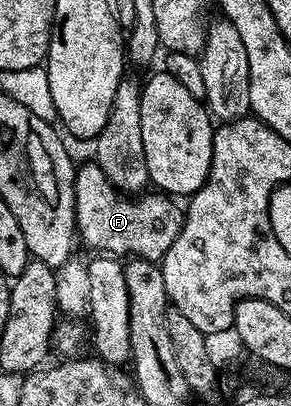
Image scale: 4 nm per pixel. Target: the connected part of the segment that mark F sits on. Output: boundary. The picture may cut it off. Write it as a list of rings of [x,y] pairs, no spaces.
[[[87,160],[84,166],[80,165],[75,171],[75,229],[77,231],[77,238],[82,245],[84,242],[89,249],[95,250],[91,252],[98,252],[103,256],[134,256],[136,258],[144,258],[156,264],[162,263],[165,252],[169,252],[169,248],[173,248],[173,240],[177,240],[177,236],[183,227],[183,215],[185,210],[182,205],[178,206],[175,202],[178,201],[176,201],[174,197],[168,196],[162,192],[143,192],[138,196],[128,196],[126,193],[116,190],[114,184],[107,179],[105,172],[101,172],[101,168],[94,160]]]

